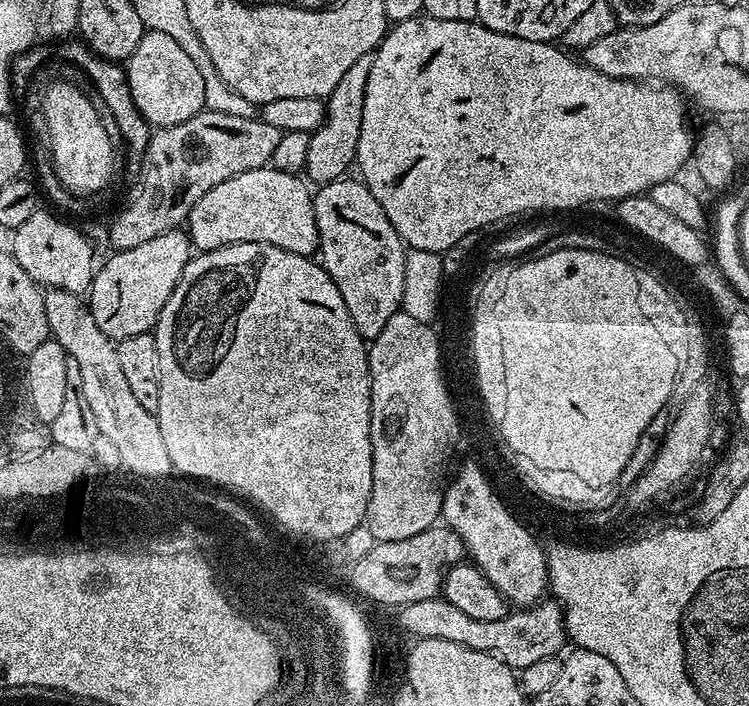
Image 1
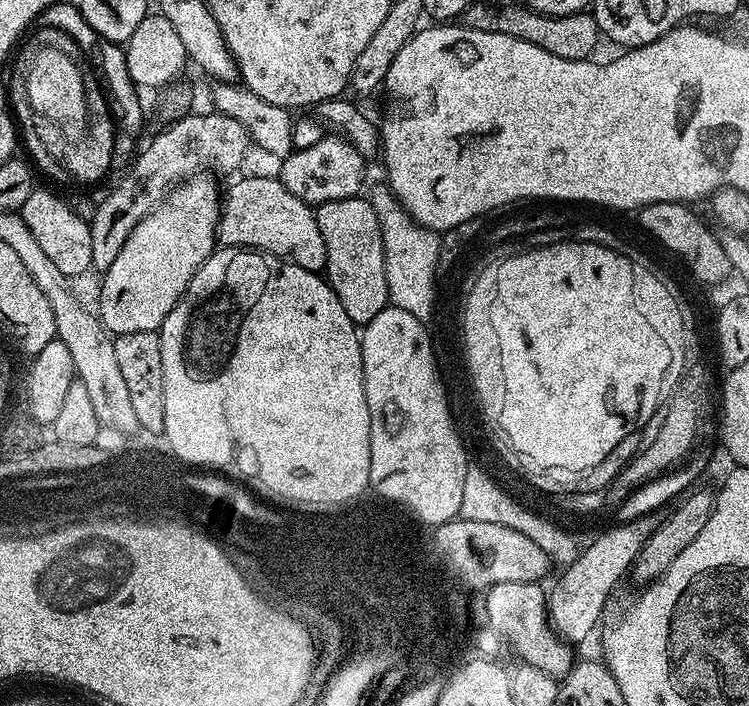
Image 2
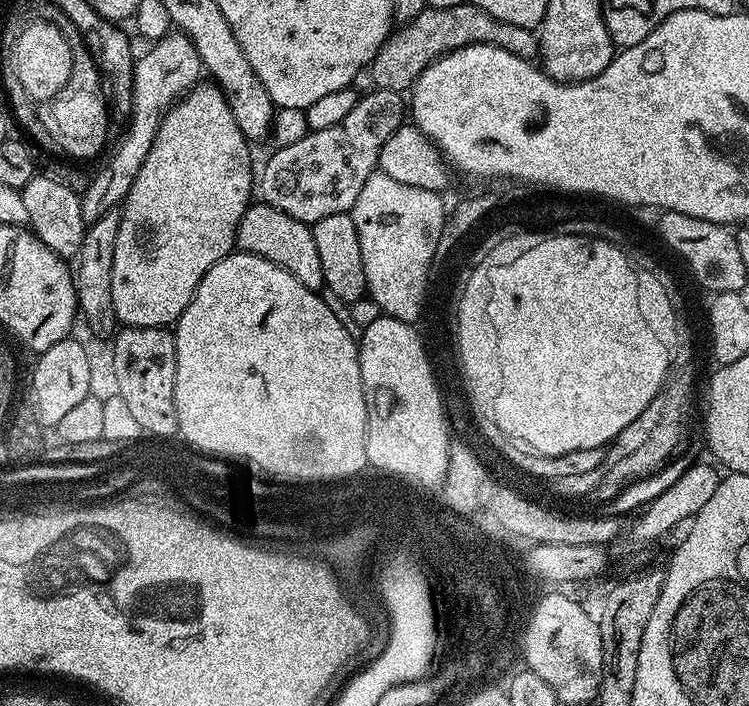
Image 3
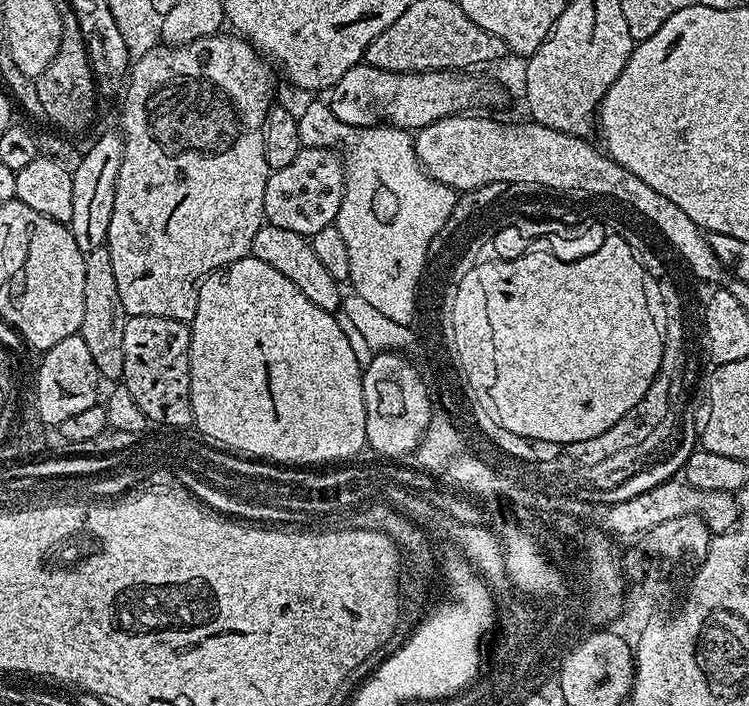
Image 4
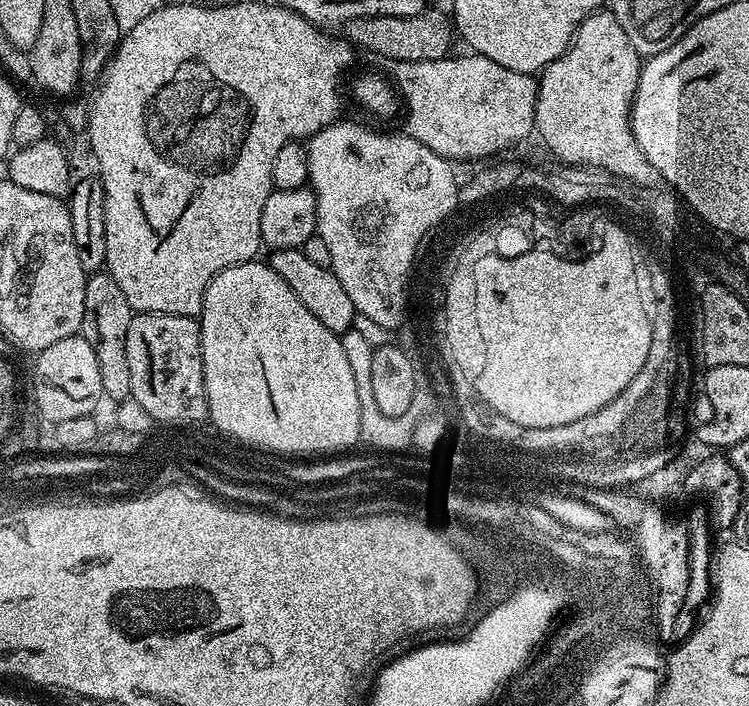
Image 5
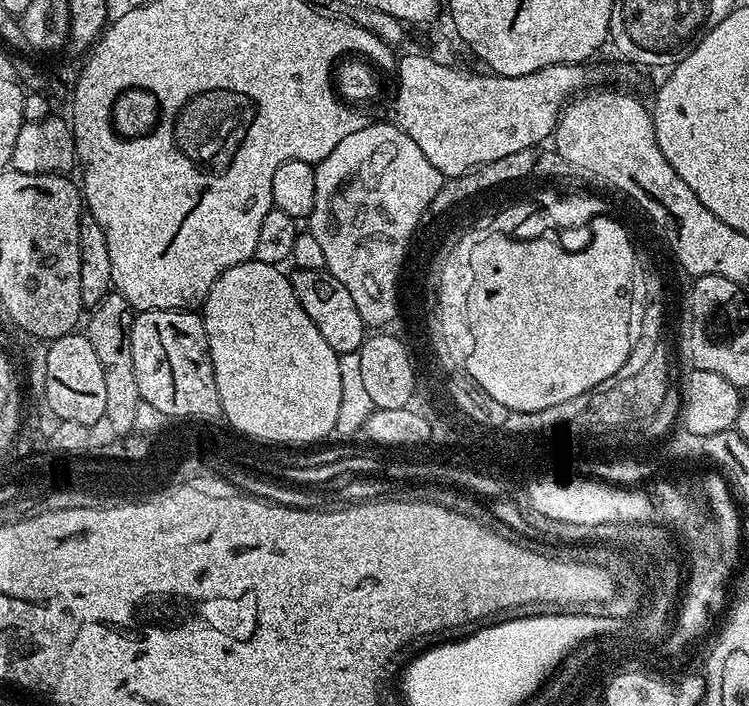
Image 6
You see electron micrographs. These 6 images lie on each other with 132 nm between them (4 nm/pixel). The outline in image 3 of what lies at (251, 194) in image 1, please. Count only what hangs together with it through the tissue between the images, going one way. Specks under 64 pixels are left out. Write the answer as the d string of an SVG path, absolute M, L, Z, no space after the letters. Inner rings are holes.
M263 202L249 204L238 226L236 248L241 252L261 256L282 266L282 270L294 274L294 278L298 278L298 282L302 282L302 286L310 290L320 292L324 286L322 262L318 258L318 249L314 246L314 234L311 227L298 222L298 218L290 218L290 214L282 214L282 210L274 206Z

